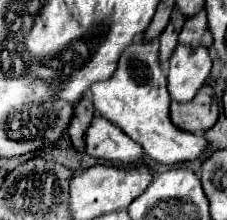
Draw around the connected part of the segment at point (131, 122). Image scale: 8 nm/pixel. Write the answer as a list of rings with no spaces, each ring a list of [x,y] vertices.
[[[134,39],[132,45],[122,51],[114,77],[110,77],[110,81],[94,83],[90,93],[96,111],[118,125],[132,141],[140,143],[144,155],[160,165],[172,167],[176,163],[192,161],[208,149],[208,143],[202,135],[186,133],[174,127],[170,121],[170,95],[166,89],[166,75],[158,59],[158,39]]]

